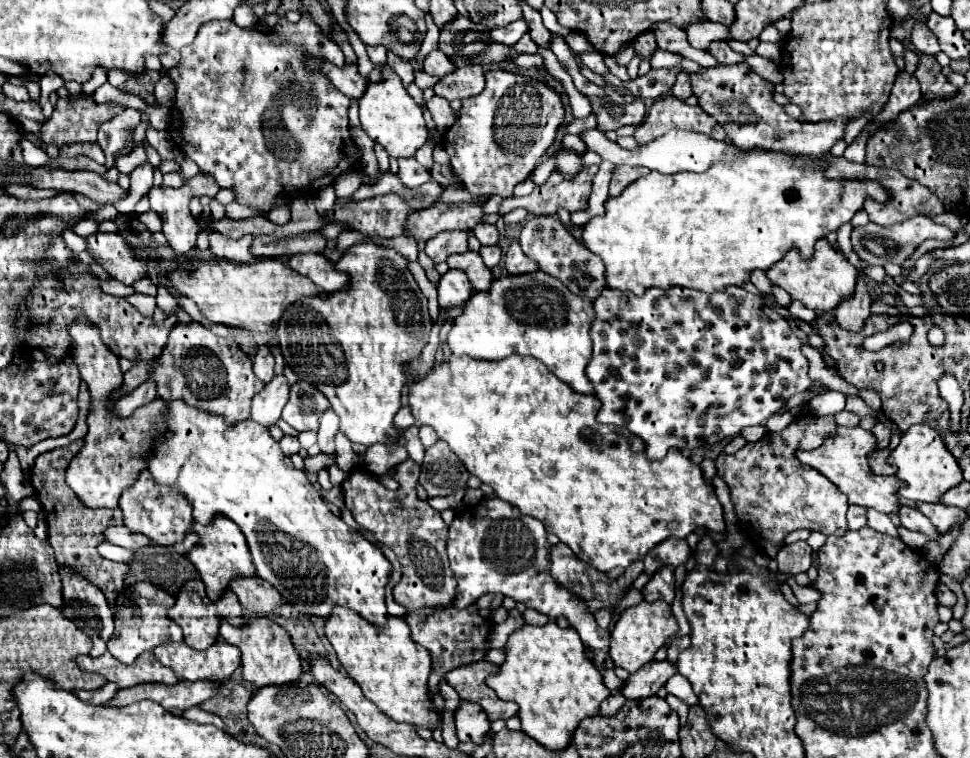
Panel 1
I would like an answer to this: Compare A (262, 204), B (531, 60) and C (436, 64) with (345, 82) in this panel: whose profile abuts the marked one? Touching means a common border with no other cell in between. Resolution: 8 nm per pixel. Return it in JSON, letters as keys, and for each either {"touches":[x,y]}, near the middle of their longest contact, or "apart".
{"A":{"touches":[331,81]},"B":"apart","C":"apart"}

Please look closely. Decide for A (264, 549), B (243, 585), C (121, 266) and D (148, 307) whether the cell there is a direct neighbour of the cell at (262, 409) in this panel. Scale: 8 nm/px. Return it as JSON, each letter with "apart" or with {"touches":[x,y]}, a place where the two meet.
{"A":{"touches":[258,424]},"B":"apart","C":"apart","D":"apart"}

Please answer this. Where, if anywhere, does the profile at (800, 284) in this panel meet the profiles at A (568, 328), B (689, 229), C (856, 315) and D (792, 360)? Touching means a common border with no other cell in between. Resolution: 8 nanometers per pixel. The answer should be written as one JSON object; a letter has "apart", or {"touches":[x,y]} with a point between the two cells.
{"A":"apart","B":{"touches":[799,252]},"C":{"touches":[848,297]},"D":"apart"}

